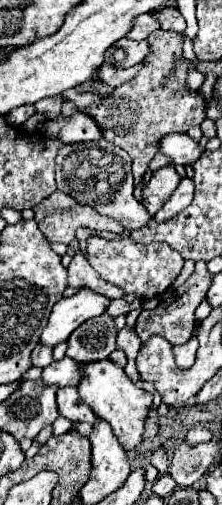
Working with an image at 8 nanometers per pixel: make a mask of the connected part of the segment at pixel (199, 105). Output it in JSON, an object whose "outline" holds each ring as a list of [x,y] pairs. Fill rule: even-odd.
{"outline":[[[157,30],[147,38],[151,56],[147,66],[135,76],[135,80],[117,86],[103,106],[89,106],[83,112],[91,114],[103,130],[105,140],[121,146],[133,158],[133,176],[139,186],[151,158],[157,154],[157,142],[171,132],[187,132],[191,126],[199,126],[205,120],[205,98],[187,90],[187,66],[177,66],[173,78],[165,78],[173,68],[173,60],[181,58],[181,34]]]}

